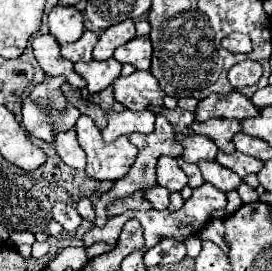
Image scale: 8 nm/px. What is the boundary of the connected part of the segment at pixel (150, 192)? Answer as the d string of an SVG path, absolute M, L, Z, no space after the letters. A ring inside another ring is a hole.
M156 185L156 189L154 187L146 189L146 199L152 203L154 209L168 207L168 195L170 195L170 191L164 189L164 187L160 187L160 185Z

